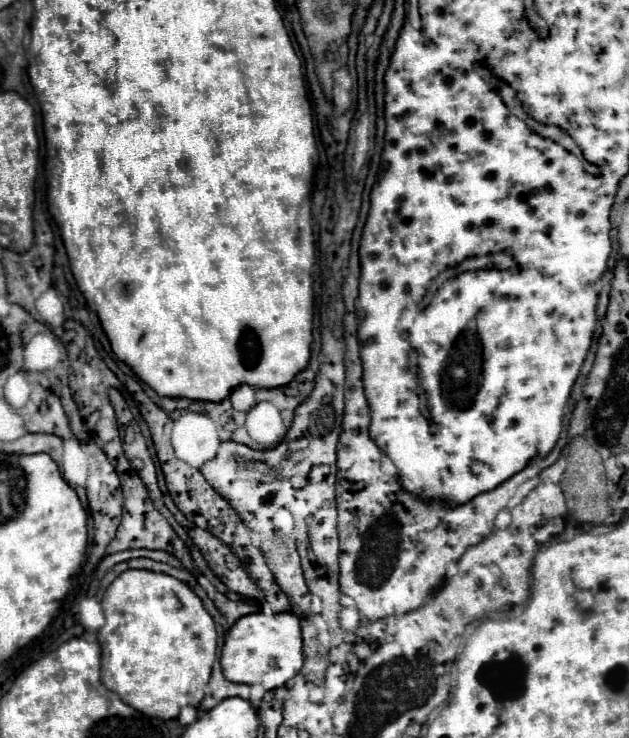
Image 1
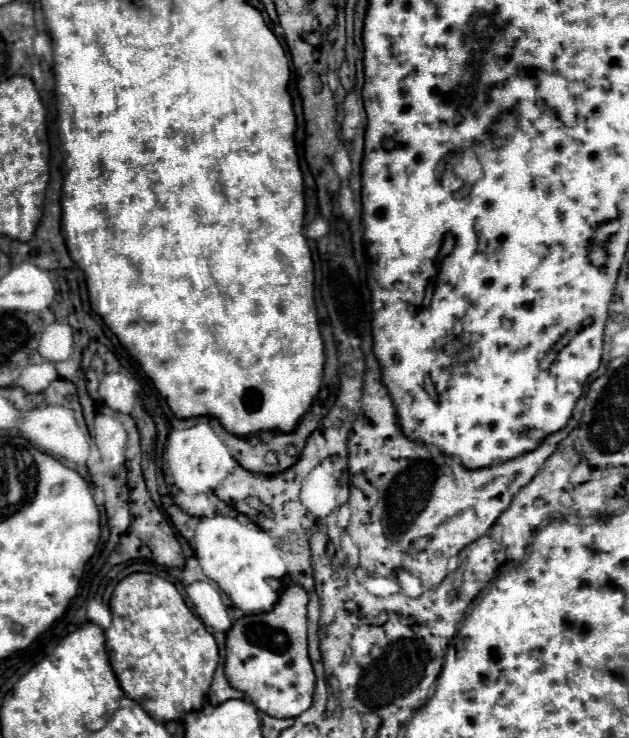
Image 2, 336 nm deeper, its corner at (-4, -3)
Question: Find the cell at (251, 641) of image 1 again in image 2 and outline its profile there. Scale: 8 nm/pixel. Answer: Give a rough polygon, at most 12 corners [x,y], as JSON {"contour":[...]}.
{"contour":[[300,585],[226,635],[226,679],[272,717],[312,705]]}

